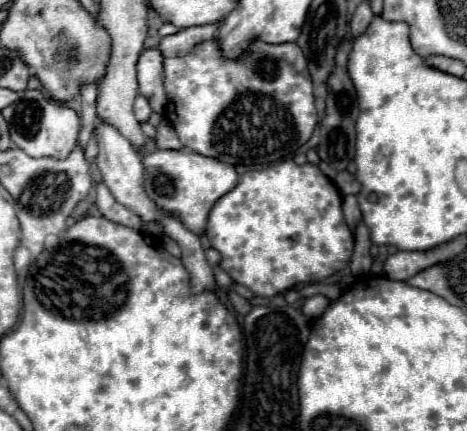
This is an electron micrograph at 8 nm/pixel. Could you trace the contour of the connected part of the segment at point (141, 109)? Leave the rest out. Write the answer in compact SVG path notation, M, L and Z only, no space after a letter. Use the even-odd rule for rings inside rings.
M137 95L137 99L135 99L135 117L137 117L137 121L145 123L151 113L153 113L153 109L147 103L147 99L143 95Z

